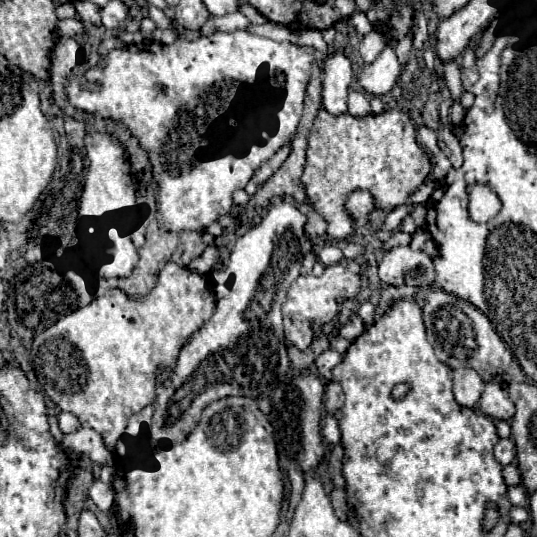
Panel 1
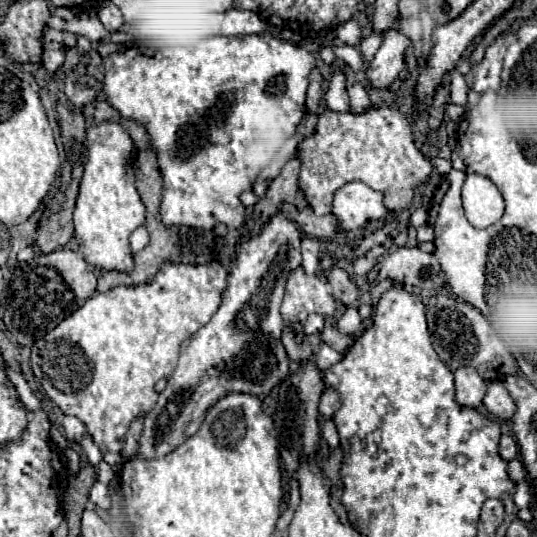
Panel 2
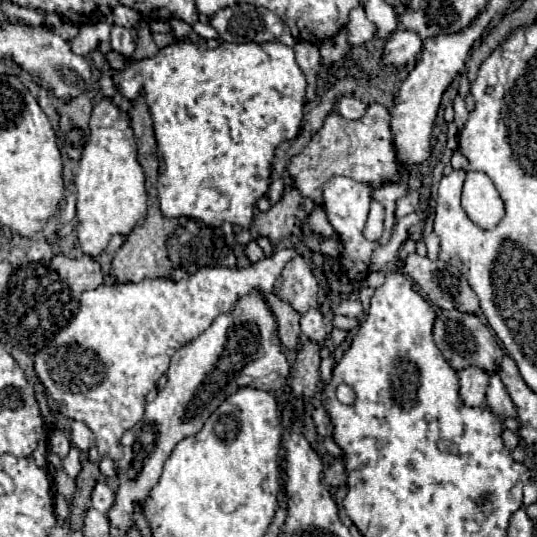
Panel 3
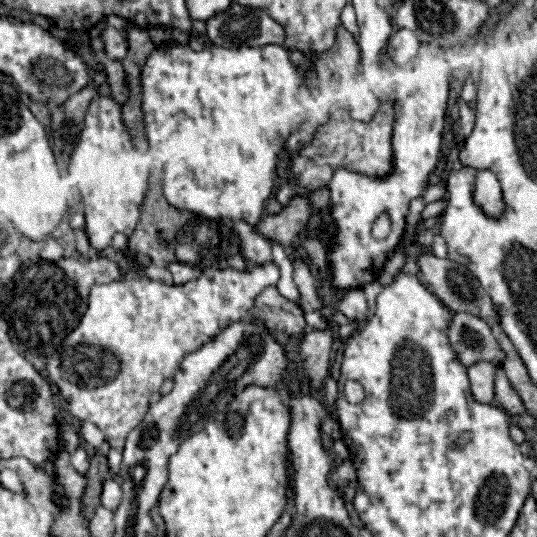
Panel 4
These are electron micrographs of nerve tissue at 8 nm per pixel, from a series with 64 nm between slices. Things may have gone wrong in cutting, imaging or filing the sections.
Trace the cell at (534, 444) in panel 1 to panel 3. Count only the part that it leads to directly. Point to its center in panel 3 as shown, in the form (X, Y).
(534, 412)

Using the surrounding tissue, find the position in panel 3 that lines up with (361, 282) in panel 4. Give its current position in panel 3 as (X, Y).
(354, 285)

